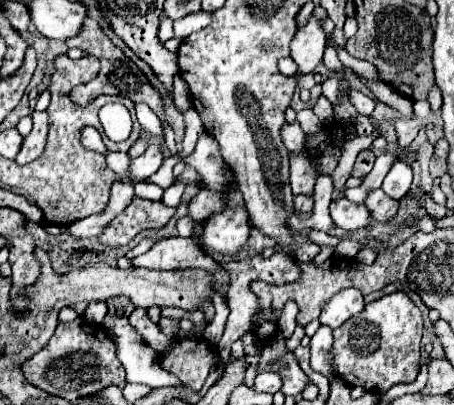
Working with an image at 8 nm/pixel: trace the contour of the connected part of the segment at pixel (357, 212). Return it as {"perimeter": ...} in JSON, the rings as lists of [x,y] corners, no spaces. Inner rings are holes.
{"perimeter":[[[345,197],[331,203],[331,219],[337,227],[341,227],[349,233],[357,231],[357,229],[365,229],[373,223],[371,213],[365,207],[365,203],[353,203]]]}

